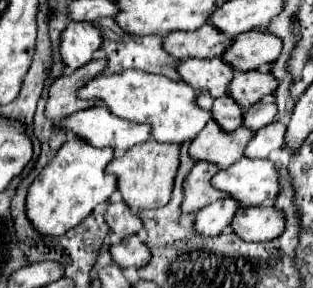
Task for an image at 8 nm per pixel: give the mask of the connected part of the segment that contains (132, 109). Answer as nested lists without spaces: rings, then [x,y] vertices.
[[[124,71],[116,75],[98,75],[78,89],[78,99],[98,99],[102,101],[112,115],[120,119],[128,119],[134,123],[146,123],[152,127],[150,135],[162,143],[186,143],[212,119],[210,111],[200,109],[194,99],[196,91],[180,81],[172,81],[168,77],[156,77],[152,73],[140,71]]]

